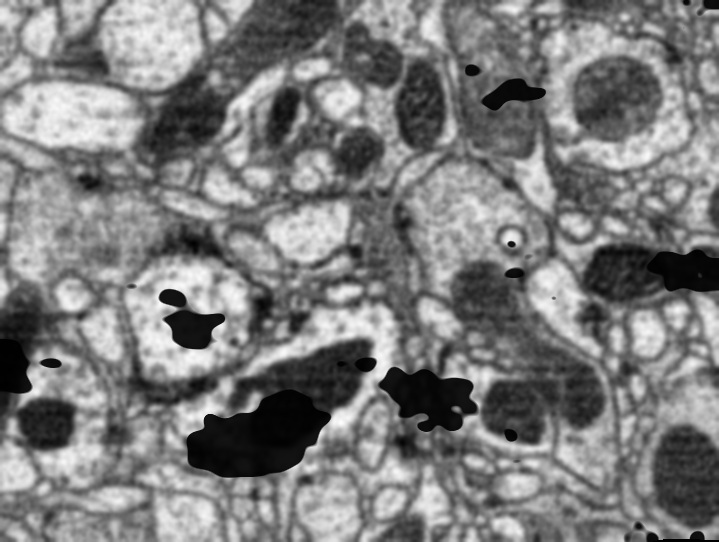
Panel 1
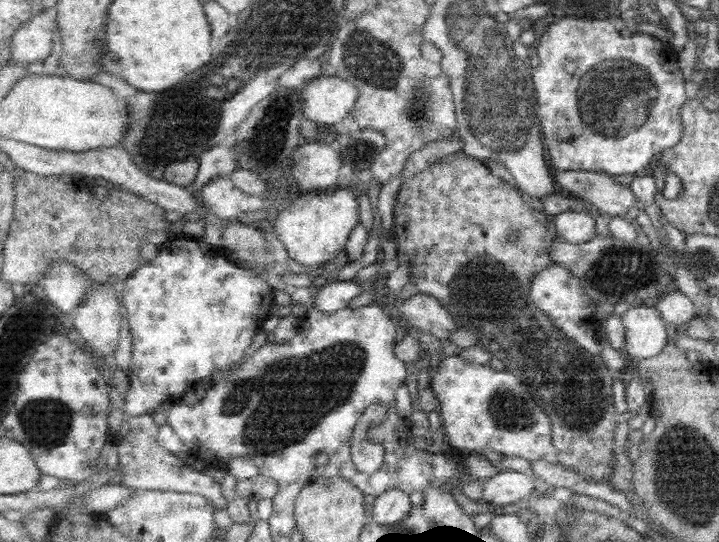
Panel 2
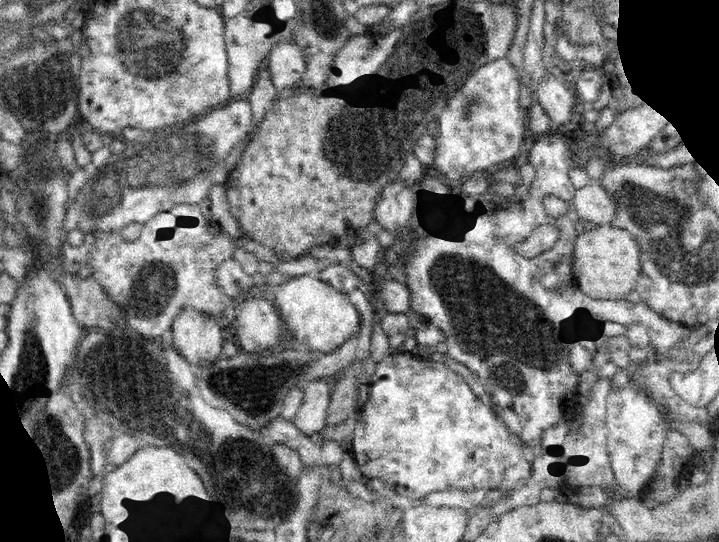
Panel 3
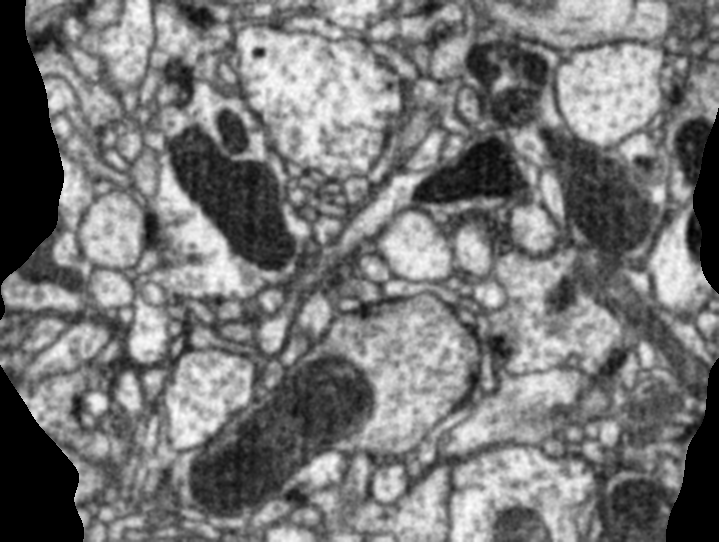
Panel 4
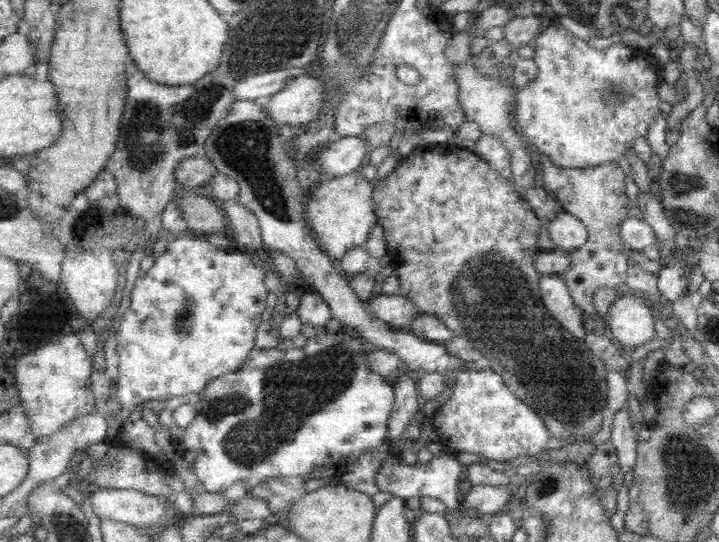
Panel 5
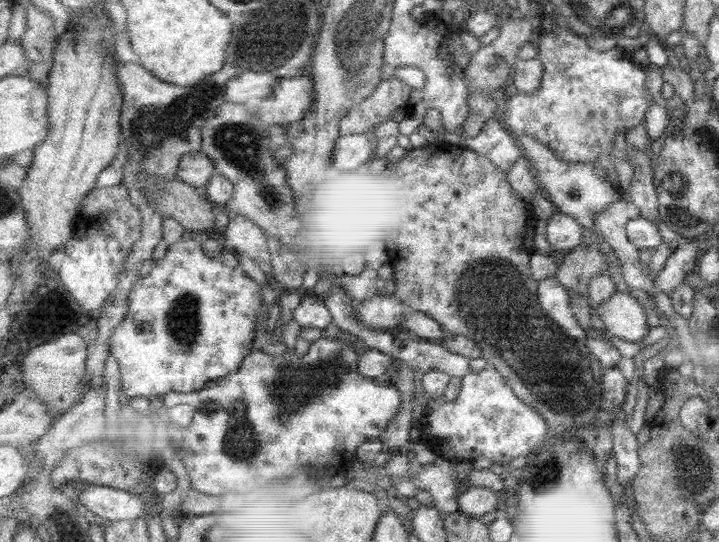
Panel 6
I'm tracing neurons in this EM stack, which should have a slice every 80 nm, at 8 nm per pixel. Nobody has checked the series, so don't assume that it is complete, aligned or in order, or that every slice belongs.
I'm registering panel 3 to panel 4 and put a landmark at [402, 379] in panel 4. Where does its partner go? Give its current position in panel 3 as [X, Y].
[296, 174]

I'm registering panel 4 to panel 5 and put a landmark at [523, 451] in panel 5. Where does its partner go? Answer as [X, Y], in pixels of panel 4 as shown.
[171, 425]

